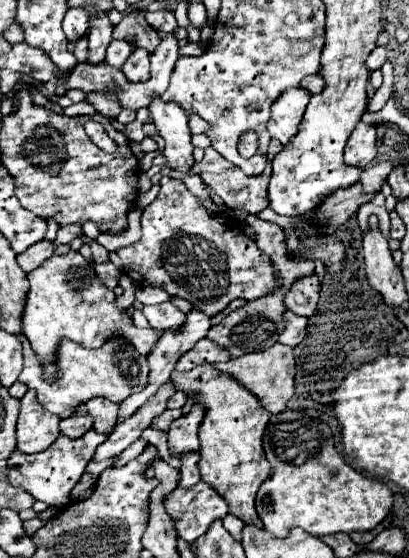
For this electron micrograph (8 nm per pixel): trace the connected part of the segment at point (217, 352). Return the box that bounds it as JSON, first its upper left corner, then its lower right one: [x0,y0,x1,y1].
[177,337,231,371]

